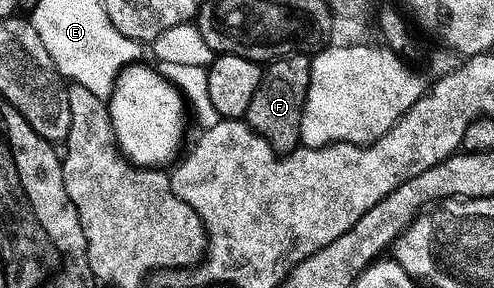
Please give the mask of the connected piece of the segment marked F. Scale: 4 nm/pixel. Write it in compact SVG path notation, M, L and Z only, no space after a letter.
M291 55L267 64L262 85L258 85L254 101L250 101L246 122L282 157L301 146L304 106L308 100L311 84L312 59L306 55Z

